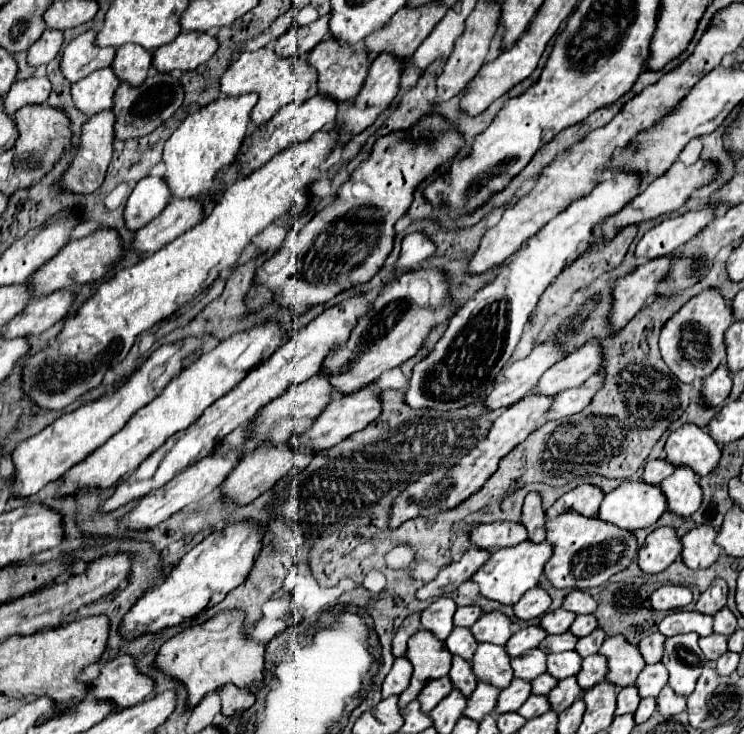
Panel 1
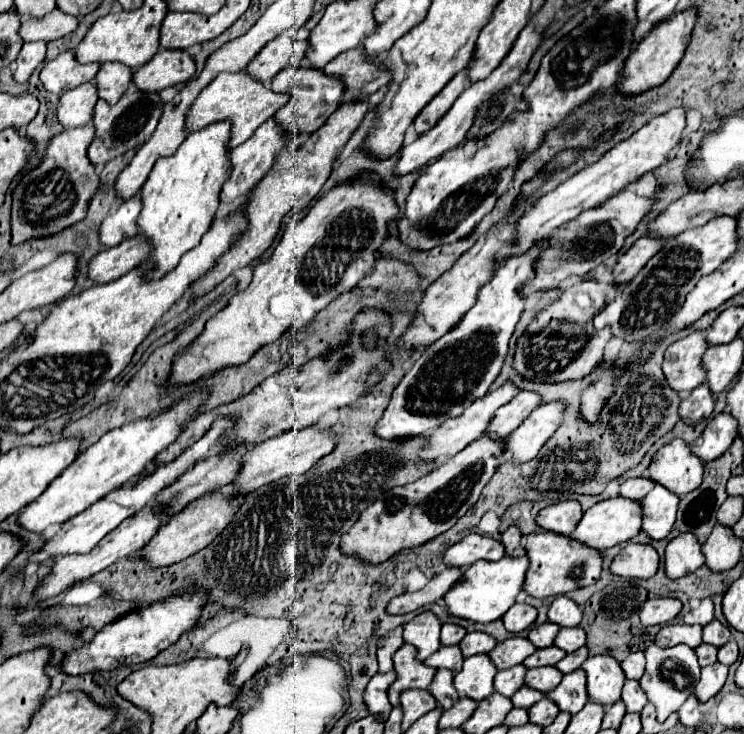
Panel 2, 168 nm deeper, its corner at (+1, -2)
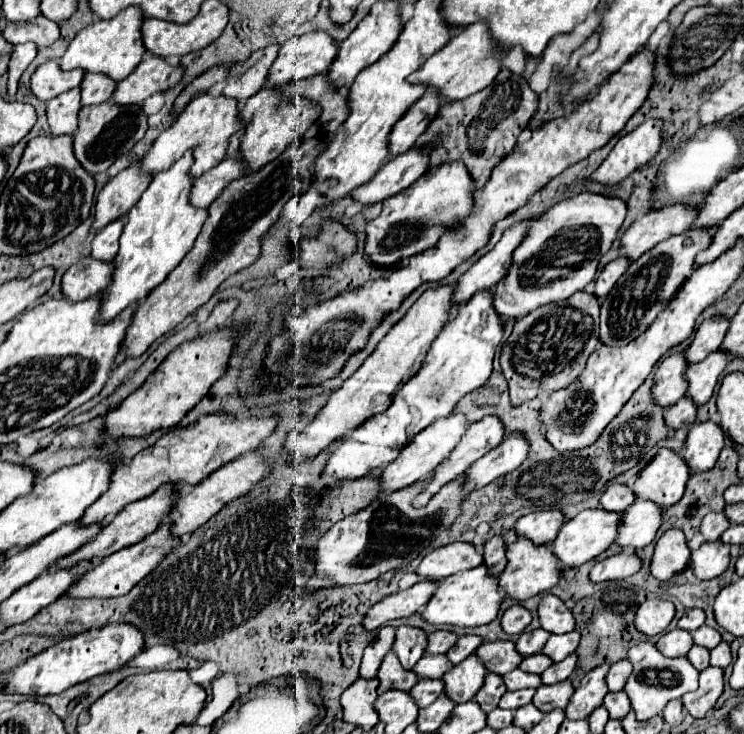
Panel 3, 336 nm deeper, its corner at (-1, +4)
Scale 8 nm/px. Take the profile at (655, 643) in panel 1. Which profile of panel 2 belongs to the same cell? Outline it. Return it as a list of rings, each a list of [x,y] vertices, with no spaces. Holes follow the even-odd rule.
[[[632,652],[622,660],[622,670],[626,678],[640,678],[644,674],[644,652]]]

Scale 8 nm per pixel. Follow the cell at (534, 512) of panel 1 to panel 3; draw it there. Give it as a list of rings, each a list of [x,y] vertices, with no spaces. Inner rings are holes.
[[[494,536],[490,538],[486,544],[484,544],[484,566],[494,574],[502,572],[504,566],[506,566],[506,548],[504,548],[504,540],[500,536]]]

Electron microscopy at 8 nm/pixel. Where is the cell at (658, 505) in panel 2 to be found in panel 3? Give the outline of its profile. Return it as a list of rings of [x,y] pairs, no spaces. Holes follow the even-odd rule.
[[[636,500],[622,512],[614,544],[624,550],[638,550],[650,544],[662,522],[662,510],[650,500]]]

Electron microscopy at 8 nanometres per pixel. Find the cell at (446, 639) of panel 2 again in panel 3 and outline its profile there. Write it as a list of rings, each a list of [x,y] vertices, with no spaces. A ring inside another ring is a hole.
[[[438,630],[434,634],[428,636],[428,646],[426,646],[426,654],[446,654],[454,644],[456,644],[458,636],[452,634],[452,632],[444,632],[444,630]]]

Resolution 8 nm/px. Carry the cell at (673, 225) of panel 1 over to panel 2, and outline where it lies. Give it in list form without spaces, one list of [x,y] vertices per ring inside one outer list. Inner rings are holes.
[[[644,236],[640,240],[636,240],[628,252],[624,252],[614,268],[614,280],[618,284],[624,284],[628,280],[632,280],[642,268],[644,264],[664,246],[666,240],[660,240],[660,236]]]

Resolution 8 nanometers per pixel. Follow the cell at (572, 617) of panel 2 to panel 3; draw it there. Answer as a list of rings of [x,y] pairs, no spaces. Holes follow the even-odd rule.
[[[546,594],[540,600],[538,618],[540,618],[540,626],[550,634],[566,634],[574,630],[572,612],[564,606],[564,602],[558,596]]]

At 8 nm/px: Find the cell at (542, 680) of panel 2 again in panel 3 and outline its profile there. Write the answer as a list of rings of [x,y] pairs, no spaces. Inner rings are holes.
[[[512,670],[510,674],[502,676],[502,682],[506,690],[522,690],[522,688],[538,688],[540,686],[540,676],[536,674],[526,674],[522,670]]]

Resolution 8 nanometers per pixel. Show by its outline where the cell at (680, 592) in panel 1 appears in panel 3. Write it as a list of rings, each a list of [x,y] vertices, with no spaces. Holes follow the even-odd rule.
[[[650,598],[638,608],[638,612],[634,616],[634,626],[638,632],[642,632],[646,636],[658,636],[668,628],[672,618],[674,618],[672,602],[660,600],[660,598]]]

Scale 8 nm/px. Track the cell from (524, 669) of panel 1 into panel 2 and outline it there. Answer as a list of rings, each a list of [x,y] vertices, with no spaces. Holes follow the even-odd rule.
[[[518,664],[518,666],[512,666],[508,670],[500,670],[496,674],[496,680],[494,680],[494,688],[504,694],[504,696],[512,696],[522,684],[524,684],[524,676],[526,676],[528,668],[524,668],[524,664]]]

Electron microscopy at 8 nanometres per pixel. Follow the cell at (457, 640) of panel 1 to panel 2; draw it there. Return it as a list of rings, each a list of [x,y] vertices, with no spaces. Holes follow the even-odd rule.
[[[448,646],[448,648],[440,648],[438,652],[434,652],[428,660],[424,660],[428,666],[434,666],[434,668],[450,668],[454,672],[460,672],[462,668],[462,662],[464,662],[464,656],[460,652],[458,646]]]

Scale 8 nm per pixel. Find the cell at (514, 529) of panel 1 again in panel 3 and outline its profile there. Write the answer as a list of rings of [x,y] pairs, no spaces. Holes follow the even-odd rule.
[[[454,542],[426,554],[414,572],[424,580],[438,582],[454,572],[470,570],[480,564],[482,564],[482,554],[472,544]]]

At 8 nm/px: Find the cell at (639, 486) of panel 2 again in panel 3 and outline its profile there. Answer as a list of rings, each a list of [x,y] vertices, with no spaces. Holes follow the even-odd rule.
[[[612,484],[612,486],[608,486],[606,492],[602,494],[598,508],[622,512],[622,510],[626,510],[634,500],[636,500],[636,498],[634,498],[634,494],[632,494],[632,490],[630,490],[628,486],[624,486],[624,484]]]

